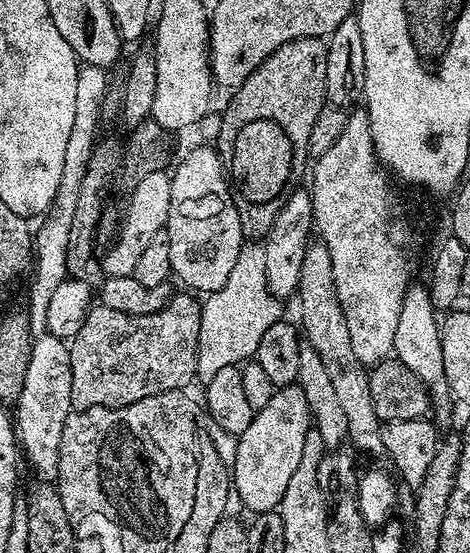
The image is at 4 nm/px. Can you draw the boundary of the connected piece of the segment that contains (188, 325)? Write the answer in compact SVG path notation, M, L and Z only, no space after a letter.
M171 294L170 300L156 313L144 313L143 315L129 315L128 313L116 313L116 309L108 309L101 305L91 306L86 315L84 325L80 325L80 333L76 333L74 339L69 340L70 360L72 361L72 408L75 411L87 411L93 407L123 407L132 405L136 401L144 401L144 397L156 397L156 393L168 393L169 391L181 391L189 388L190 382L195 382L198 373L198 338L200 337L200 317L202 316L202 304L193 294Z

